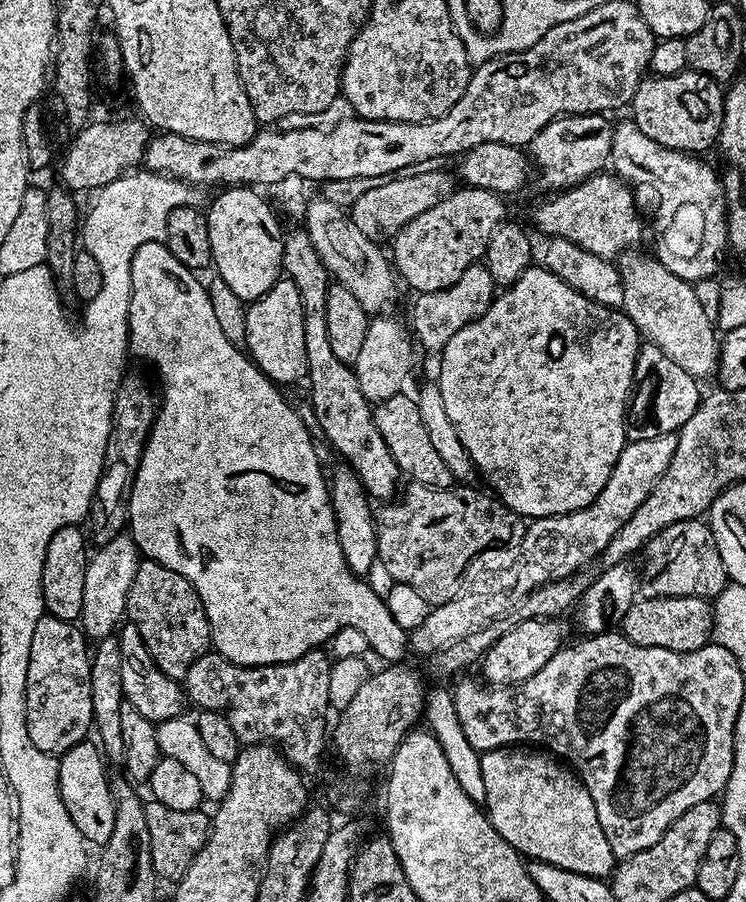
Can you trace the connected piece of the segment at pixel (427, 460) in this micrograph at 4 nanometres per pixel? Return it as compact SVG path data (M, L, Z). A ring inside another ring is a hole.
M408 394L394 398L386 398L375 405L374 415L378 434L382 434L382 442L390 446L390 454L394 454L394 462L398 462L401 473L409 481L425 484L431 488L451 488L454 481L446 462L434 451L430 437L426 434L426 426L422 426L422 414L418 410L415 399ZM409 476L409 477L408 477Z

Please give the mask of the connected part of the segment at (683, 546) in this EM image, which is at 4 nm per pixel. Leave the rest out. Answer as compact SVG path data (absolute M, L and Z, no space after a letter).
M703 519L683 520L666 526L658 534L654 534L644 545L644 572L638 576L638 592L645 596L703 596L715 598L730 583L726 570L722 566L722 554L718 554L718 546L714 542L711 527Z

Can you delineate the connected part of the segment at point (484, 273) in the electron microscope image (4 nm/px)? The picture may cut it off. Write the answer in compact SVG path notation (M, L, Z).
M483 262L470 265L466 274L462 274L462 278L458 278L458 282L454 282L454 286L446 286L446 290L417 295L416 301L412 304L410 328L419 347L421 344L428 352L443 353L446 342L450 342L450 338L454 338L454 334L458 334L458 330L462 330L462 326L474 322L482 314L486 314L486 310L492 305L492 301L496 299L497 295L498 286L490 274L488 265Z

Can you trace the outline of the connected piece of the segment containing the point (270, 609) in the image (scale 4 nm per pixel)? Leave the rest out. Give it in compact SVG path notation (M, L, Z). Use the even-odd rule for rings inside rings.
M151 240L146 242L142 246L138 246L138 250L134 254L132 259L132 265L130 266L130 278L132 279L132 293L130 294L130 310L128 311L128 351L133 357L136 356L140 360L149 360L150 363L156 367L156 372L160 375L160 384L164 387L164 396L162 392L162 399L158 404L158 411L156 414L156 421L152 424L152 429L148 435L148 441L144 447L144 453L142 454L142 462L138 466L136 471L136 477L132 483L132 492L128 495L128 515L126 517L126 528L130 533L132 540L136 544L136 549L140 551L141 557L158 562L162 566L166 566L170 570L174 570L178 574L182 574L182 578L186 578L194 586L194 590L202 598L204 603L204 609L206 610L206 618L210 622L210 630L212 631L212 643L215 651L224 656L227 660L232 660L236 664L247 664L249 666L254 664L281 664L282 662L290 662L291 660L297 660L302 654L319 649L321 646L327 645L331 641L334 634L338 634L338 630L343 628L357 628L362 630L362 634L365 635L369 649L374 653L376 652L385 663L398 664L401 663L408 655L410 650L410 636L407 630L422 626L422 622L426 622L428 613L430 611L430 605L426 602L426 598L422 598L422 594L418 594L418 590L414 590L414 586L406 586L405 584L393 583L392 587L392 611L389 606L382 600L378 601L378 596L374 589L367 583L367 579L361 578L353 574L350 570L350 566L346 562L346 558L342 554L342 546L338 546L338 530L336 529L336 515L332 509L332 498L330 495L330 484L326 479L326 468L320 465L320 456L316 453L316 444L312 441L312 436L308 433L308 428L304 425L304 420L295 412L294 409L288 405L288 400L283 396L281 389L277 385L272 383L272 379L261 370L257 364L253 362L239 347L238 349L232 345L230 337L224 333L224 324L220 321L220 316L216 313L216 308L212 305L212 300L208 297L208 292L204 289L204 284L199 280L197 273L193 269L182 266L182 262L178 262L178 258L174 258L174 254L170 254L168 245L158 241Z

